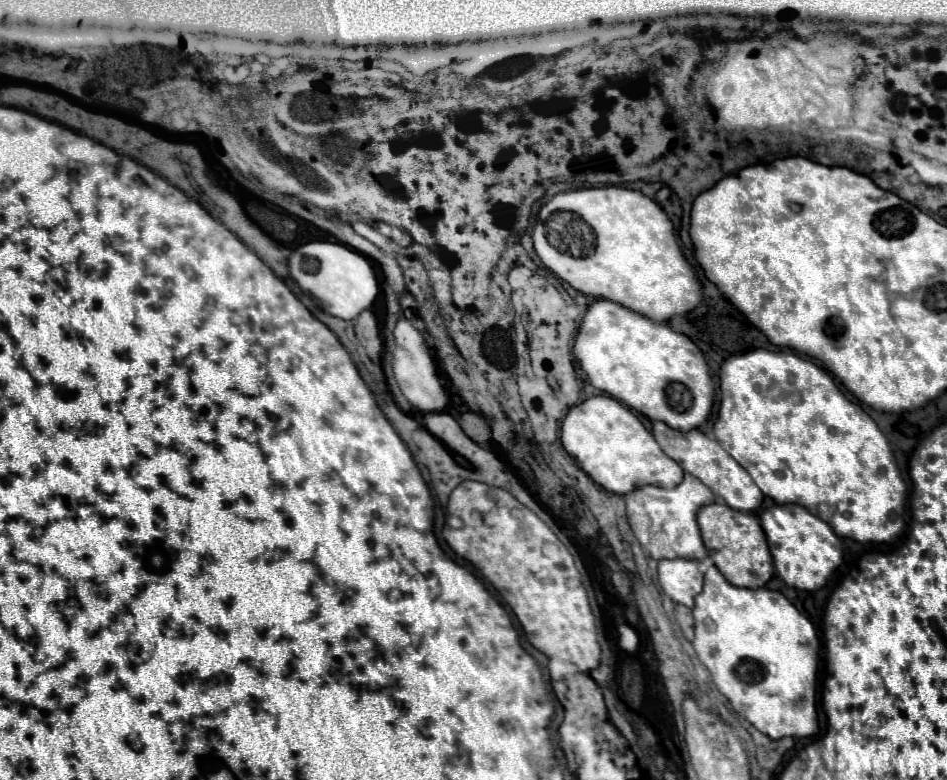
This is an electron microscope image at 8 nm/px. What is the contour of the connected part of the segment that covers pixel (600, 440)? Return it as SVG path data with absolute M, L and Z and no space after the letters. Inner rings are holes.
M595 395L569 409L561 425L561 443L577 459L581 469L603 489L625 495L641 485L675 487L683 481L683 469L663 453L653 435L629 407L607 395Z

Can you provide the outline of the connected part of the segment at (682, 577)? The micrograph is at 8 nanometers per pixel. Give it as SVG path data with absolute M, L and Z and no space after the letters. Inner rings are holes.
M661 559L659 561L659 583L665 595L669 595L675 603L693 607L695 595L703 589L703 573L699 569L699 561Z

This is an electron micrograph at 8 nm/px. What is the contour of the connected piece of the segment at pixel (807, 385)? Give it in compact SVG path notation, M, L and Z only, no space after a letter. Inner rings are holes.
M755 349L755 351L743 353L743 355L731 355L729 359L725 359L725 363L721 365L721 371L719 371L719 387L721 387L721 407L719 407L719 417L715 421L713 433L719 439L721 447L751 475L751 479L757 483L757 487L763 491L763 495L771 497L775 503L797 503L797 505L809 509L811 513L823 517L839 537L849 537L859 543L869 543L869 541L889 543L889 541L901 537L903 527L905 527L903 511L905 511L907 485L901 479L901 473L899 473L897 463L891 453L891 447L889 447L887 439L881 435L879 427L873 423L873 419L859 405L845 399L845 395L833 383L833 379L829 377L827 371L823 371L815 363L805 361L793 353Z

